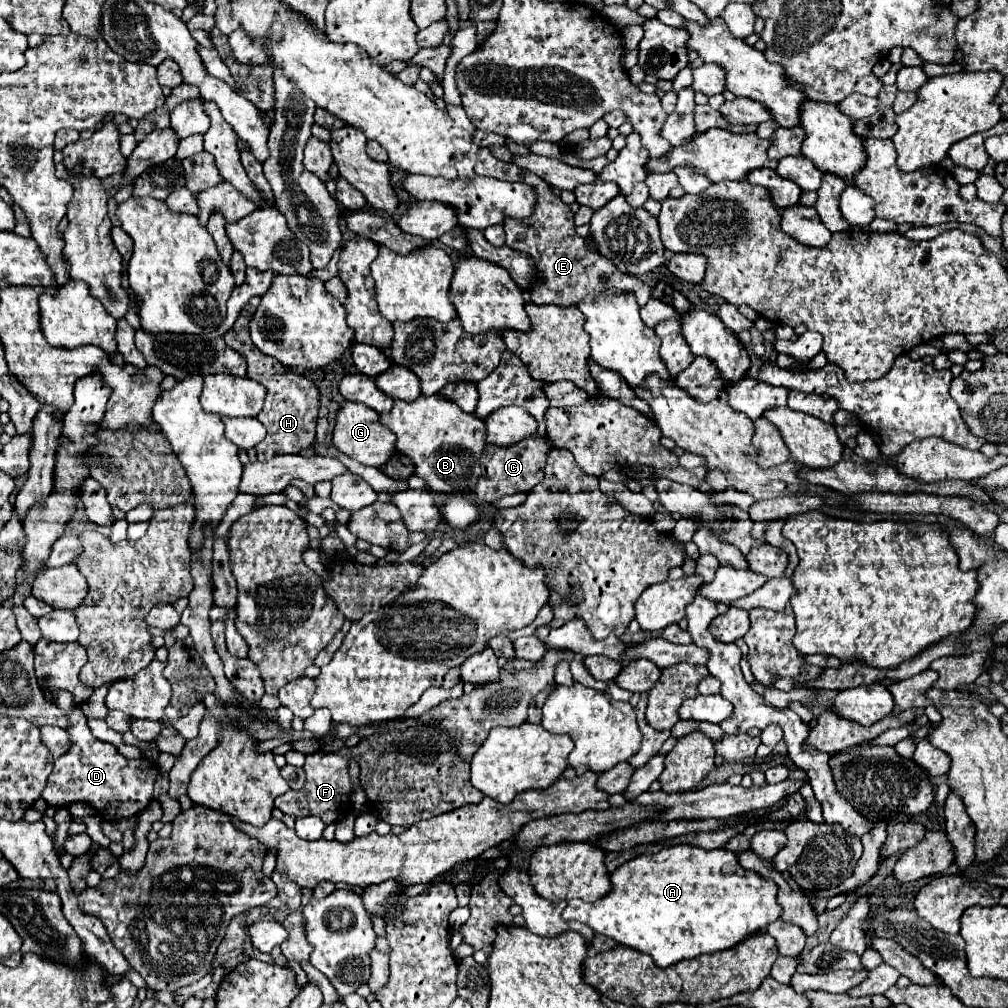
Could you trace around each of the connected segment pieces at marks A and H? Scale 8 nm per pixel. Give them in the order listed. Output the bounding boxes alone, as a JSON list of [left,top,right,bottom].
[[563,843,781,967],[223,297,319,453]]

